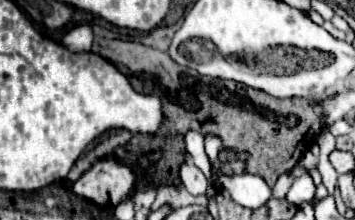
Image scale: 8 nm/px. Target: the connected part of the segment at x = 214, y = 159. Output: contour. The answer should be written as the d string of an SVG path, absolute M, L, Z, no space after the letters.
M206 135L204 137L204 145L206 145L206 153L208 153L208 157L210 157L210 163L212 163L212 169L214 169L214 179L216 179L216 187L220 187L220 183L218 183L218 167L216 167L216 163L218 163L218 151L220 151L220 147L222 147L222 139L218 137L218 135Z

